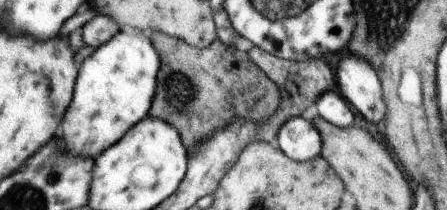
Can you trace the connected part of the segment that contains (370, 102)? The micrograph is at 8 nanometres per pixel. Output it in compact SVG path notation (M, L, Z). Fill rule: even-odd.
M349 52L337 64L336 89L366 120L384 123L386 105L376 69Z

